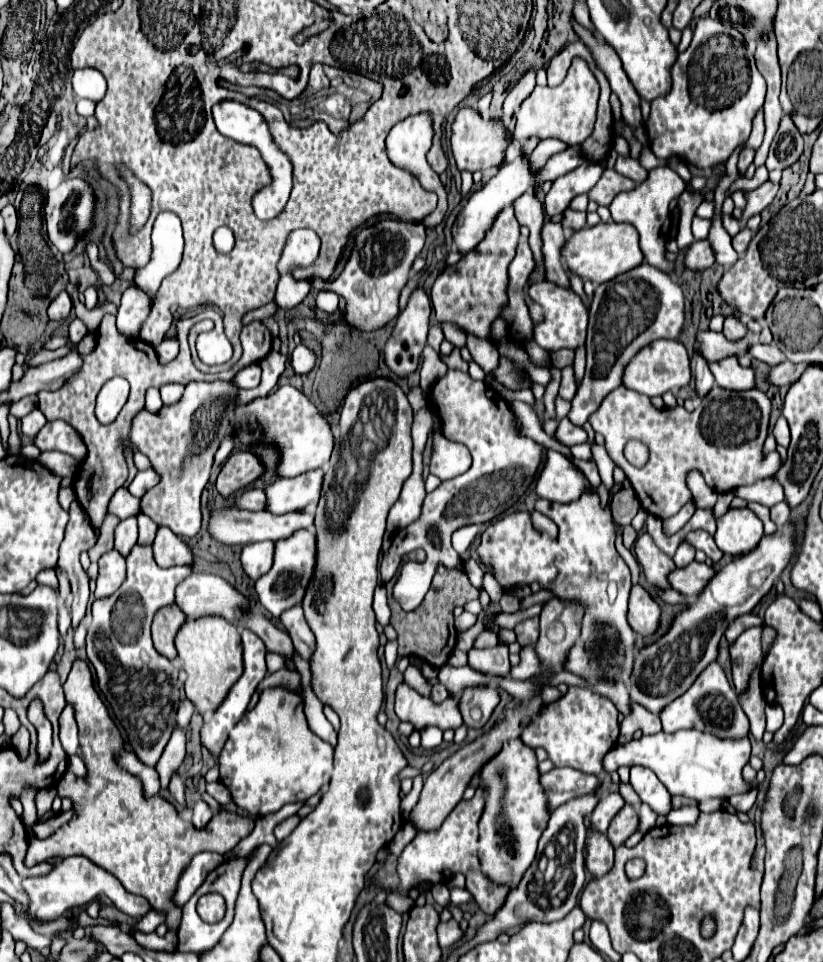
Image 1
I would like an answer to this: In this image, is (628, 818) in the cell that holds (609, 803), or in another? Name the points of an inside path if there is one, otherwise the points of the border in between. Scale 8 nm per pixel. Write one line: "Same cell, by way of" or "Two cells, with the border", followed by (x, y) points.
Two cells, with the border (607, 833), (610, 822), (612, 822), (616, 814), (620, 813), (620, 810), (625, 806), (625, 804)

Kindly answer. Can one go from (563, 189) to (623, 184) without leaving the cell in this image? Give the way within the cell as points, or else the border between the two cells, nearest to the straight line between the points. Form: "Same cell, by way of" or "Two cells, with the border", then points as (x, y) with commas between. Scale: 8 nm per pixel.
Two cells, with the border (587, 194), (596, 186), (605, 169)

